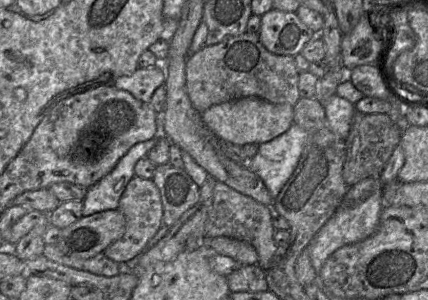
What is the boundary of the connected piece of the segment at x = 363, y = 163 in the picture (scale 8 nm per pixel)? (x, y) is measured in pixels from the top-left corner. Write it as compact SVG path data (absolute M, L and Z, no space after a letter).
M355 110L349 135L345 140L346 158L342 176L348 186L374 177L379 180L380 174L394 149L399 145L402 131L388 114L364 114Z

